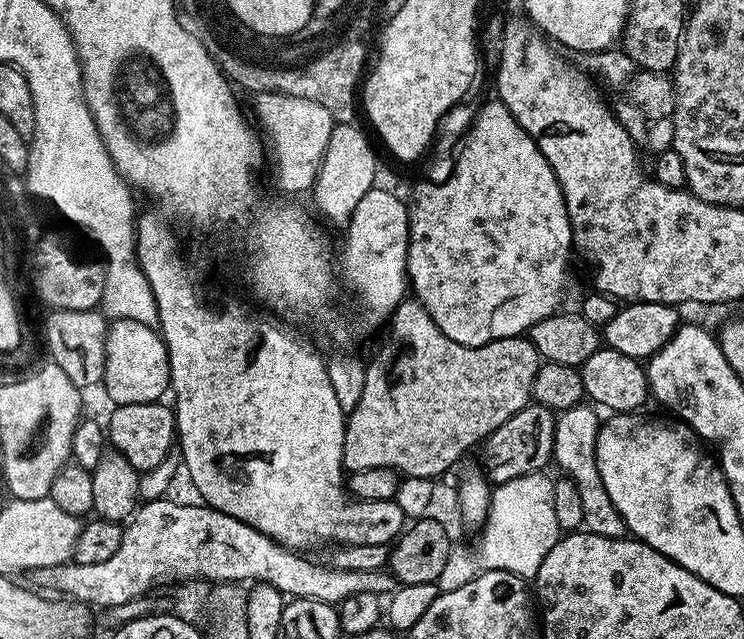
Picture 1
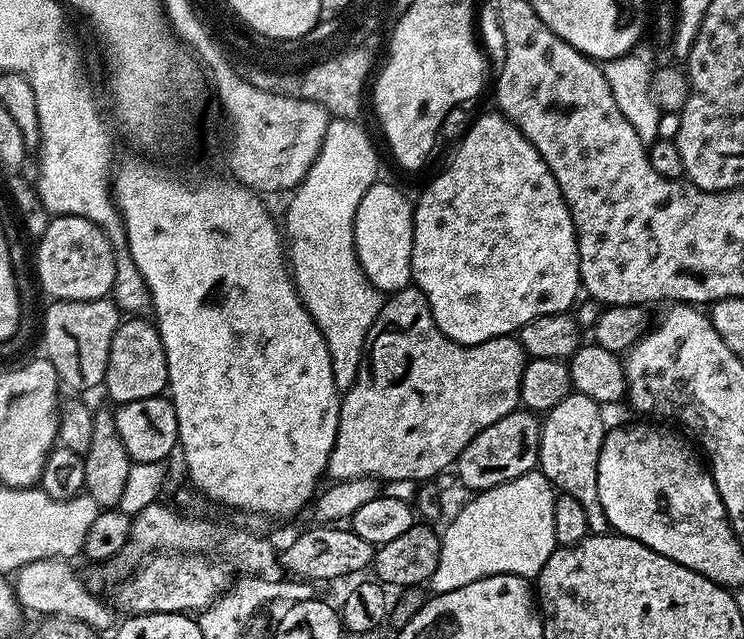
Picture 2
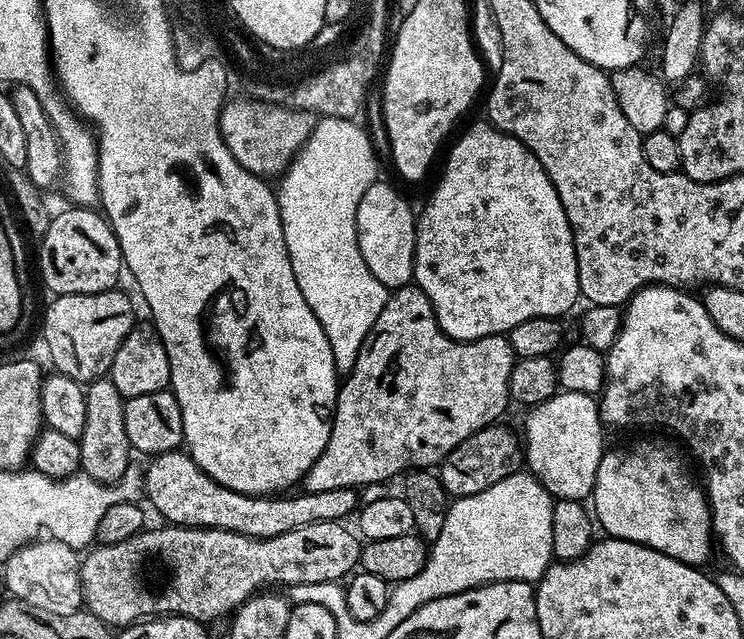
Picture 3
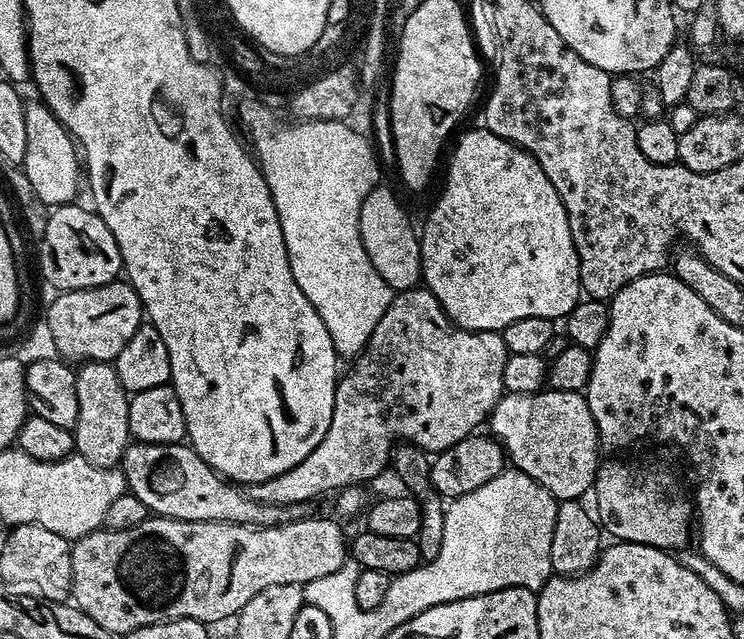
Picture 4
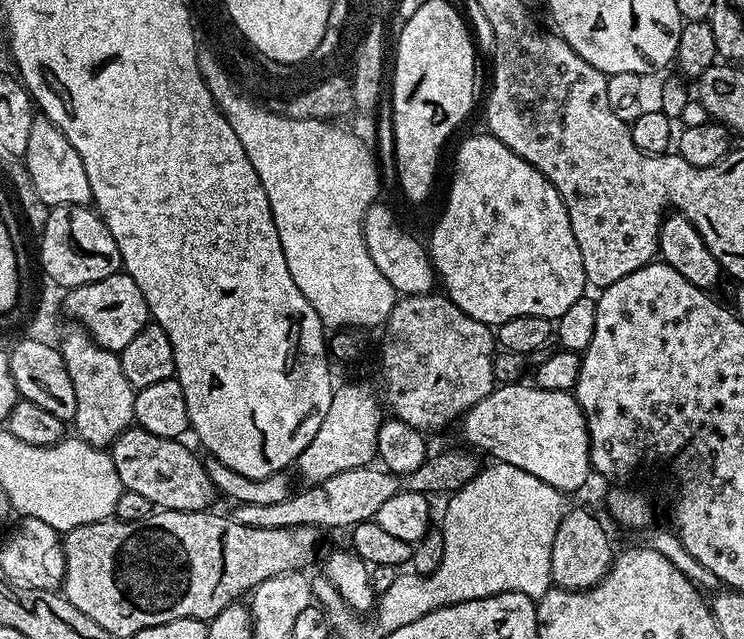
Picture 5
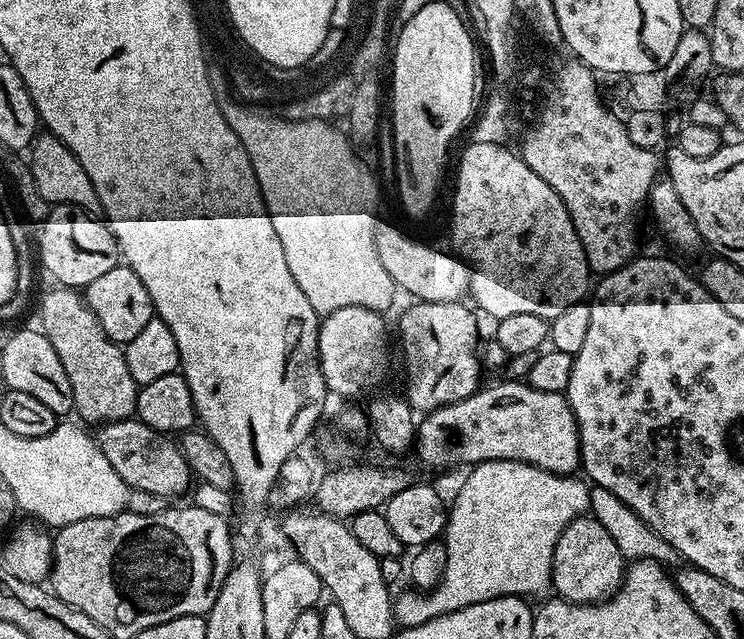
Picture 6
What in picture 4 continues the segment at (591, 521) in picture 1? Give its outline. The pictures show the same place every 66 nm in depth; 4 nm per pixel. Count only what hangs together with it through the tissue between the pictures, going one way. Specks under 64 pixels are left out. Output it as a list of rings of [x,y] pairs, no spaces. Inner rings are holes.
[[[541,390],[530,394],[514,394],[513,392],[501,396],[494,406],[491,416],[486,421],[491,435],[504,448],[511,467],[518,472],[525,472],[534,482],[538,482],[557,501],[580,500],[584,495],[593,491],[596,473],[602,463],[602,445],[600,435],[594,426],[594,414],[590,414],[587,395],[579,392],[554,392]]]

